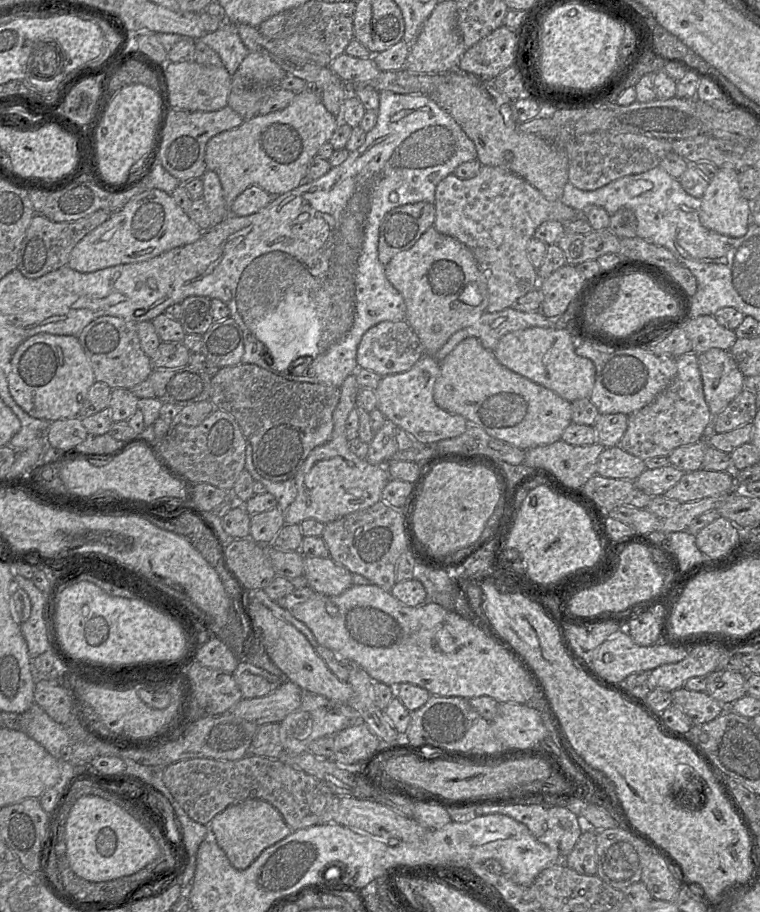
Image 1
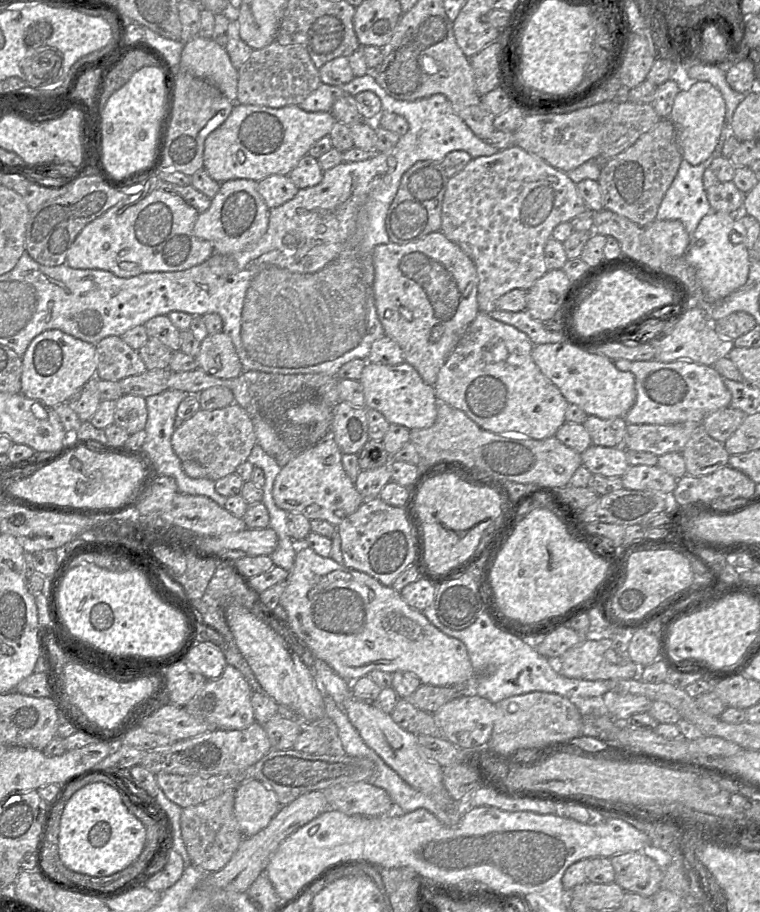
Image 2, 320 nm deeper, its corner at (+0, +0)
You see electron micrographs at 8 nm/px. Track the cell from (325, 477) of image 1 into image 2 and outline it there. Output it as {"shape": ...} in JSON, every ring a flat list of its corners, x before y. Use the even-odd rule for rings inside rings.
{"shape":[[331,436,296,455,276,476,273,498,278,507,304,515,309,520,325,520,337,527,364,502,355,484,345,473,342,453]]}

